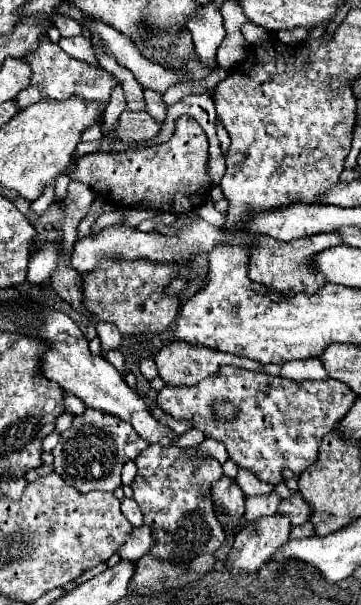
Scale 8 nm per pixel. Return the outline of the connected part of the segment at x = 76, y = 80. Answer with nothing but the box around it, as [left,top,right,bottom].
[16,38,116,108]

